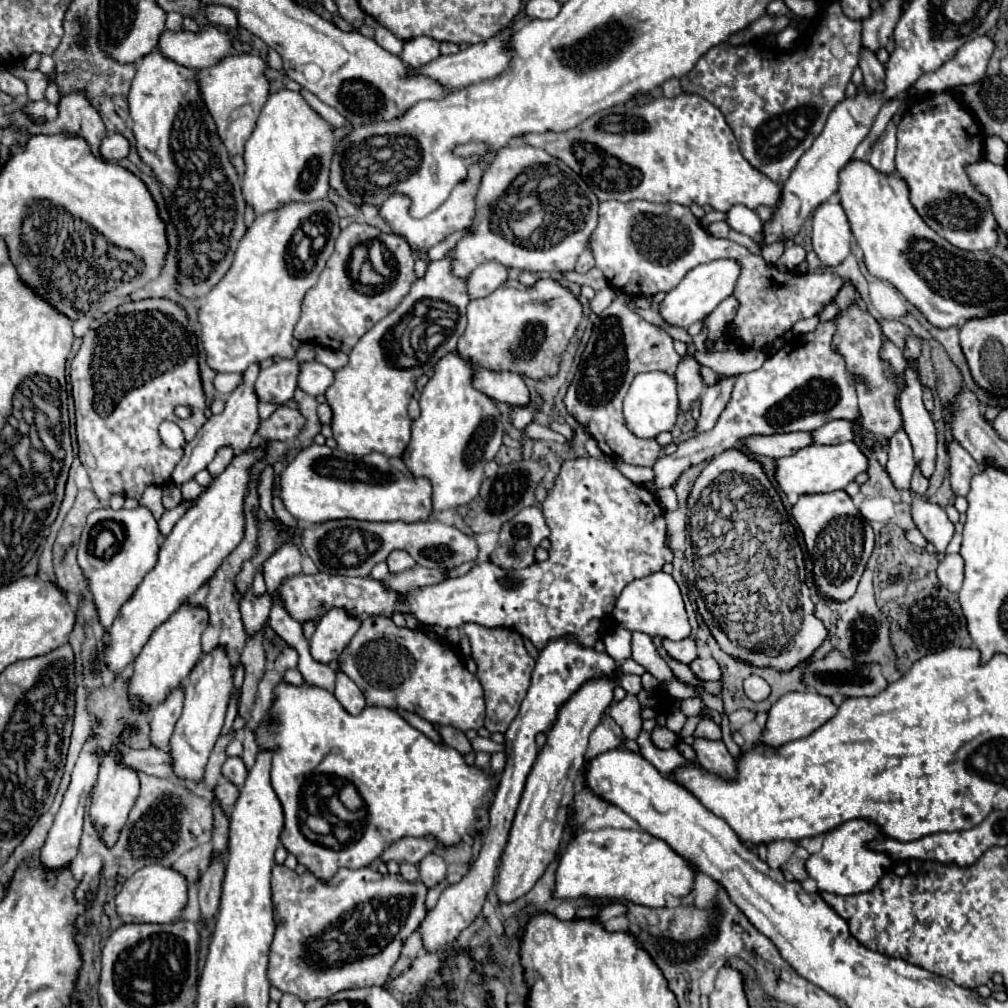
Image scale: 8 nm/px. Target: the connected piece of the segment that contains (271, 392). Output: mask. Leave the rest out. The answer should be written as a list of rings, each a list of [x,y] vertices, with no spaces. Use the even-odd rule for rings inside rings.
[[[300,344],[296,358],[280,360],[276,364],[264,366],[258,374],[254,390],[262,402],[286,404],[292,400],[296,390],[296,378],[302,360],[314,360],[314,350],[308,344]]]

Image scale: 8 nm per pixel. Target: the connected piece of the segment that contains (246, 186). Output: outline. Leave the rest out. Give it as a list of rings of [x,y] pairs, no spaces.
[[[280,90],[272,94],[266,102],[266,106],[260,112],[260,118],[256,122],[256,128],[252,136],[248,138],[244,146],[244,178],[242,178],[242,194],[246,204],[258,214],[278,210],[278,206],[284,206],[286,202],[314,202],[318,198],[326,198],[328,194],[328,168],[330,158],[334,152],[334,134],[330,124],[320,118],[308,102],[292,90]]]

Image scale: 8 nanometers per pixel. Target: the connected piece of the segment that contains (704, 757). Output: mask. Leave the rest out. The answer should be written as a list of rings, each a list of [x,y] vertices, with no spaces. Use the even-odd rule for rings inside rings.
[[[694,738],[692,744],[696,752],[696,762],[710,770],[712,774],[718,774],[722,778],[734,778],[736,774],[736,760],[730,756],[722,740],[706,740],[706,738]]]

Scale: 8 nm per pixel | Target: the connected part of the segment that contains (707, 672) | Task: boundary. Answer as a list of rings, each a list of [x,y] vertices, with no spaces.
[[[696,658],[690,662],[690,670],[698,680],[720,680],[720,666],[714,658]]]

